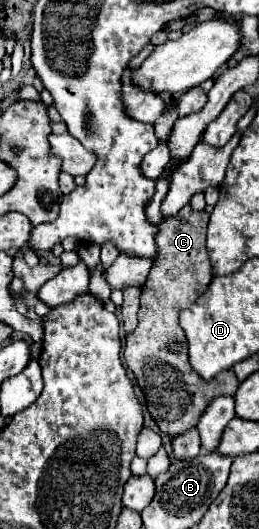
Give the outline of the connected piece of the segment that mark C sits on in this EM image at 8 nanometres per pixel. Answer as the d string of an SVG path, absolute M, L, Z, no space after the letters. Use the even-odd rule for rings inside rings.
M190 206L182 208L180 216L172 216L170 220L162 220L158 224L160 232L158 232L158 260L154 262L150 276L146 280L146 284L142 286L142 296L140 296L140 310L138 310L138 328L126 336L126 346L124 346L124 358L128 368L134 372L138 386L142 388L144 396L146 396L146 404L148 404L148 412L152 414L154 422L158 424L158 428L168 434L168 436L180 436L184 432L188 432L190 428L194 428L200 420L200 416L204 414L204 410L208 408L208 404L218 398L218 396L234 396L240 382L236 378L234 372L222 372L222 376L218 376L218 380L206 384L206 380L202 380L188 364L188 344L184 338L184 330L178 324L178 316L184 308L190 308L196 298L208 288L208 284L212 282L212 266L206 254L206 228L208 228L208 218L210 214L206 210L196 212Z

